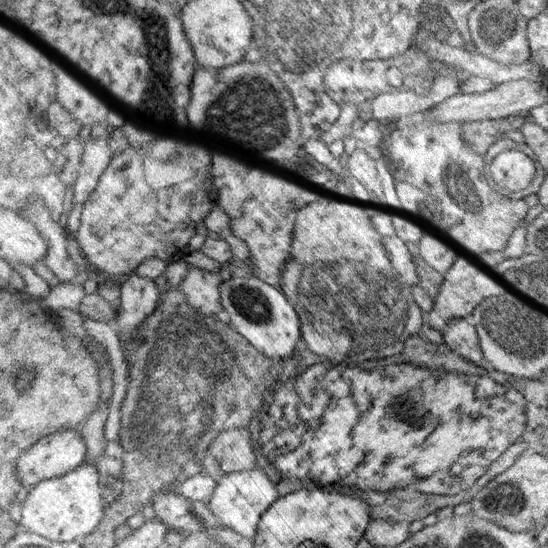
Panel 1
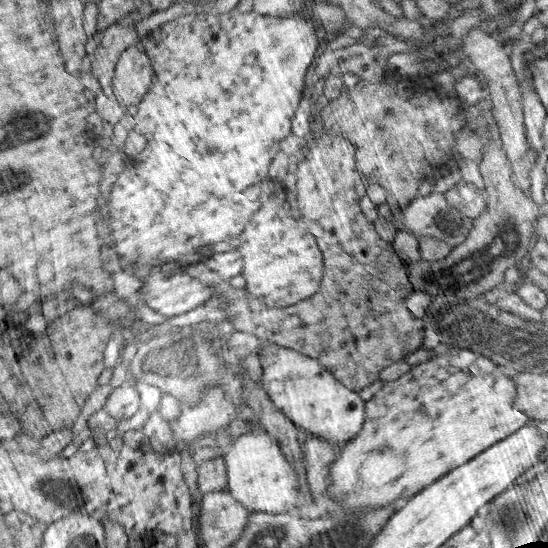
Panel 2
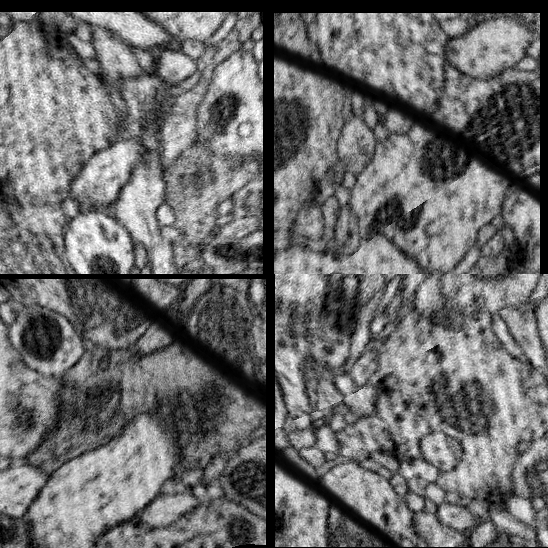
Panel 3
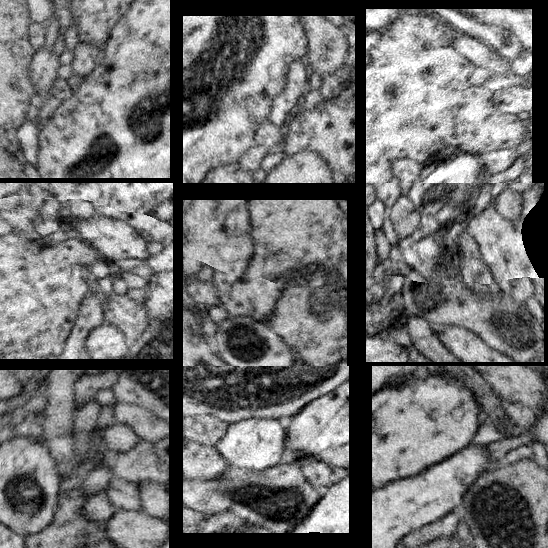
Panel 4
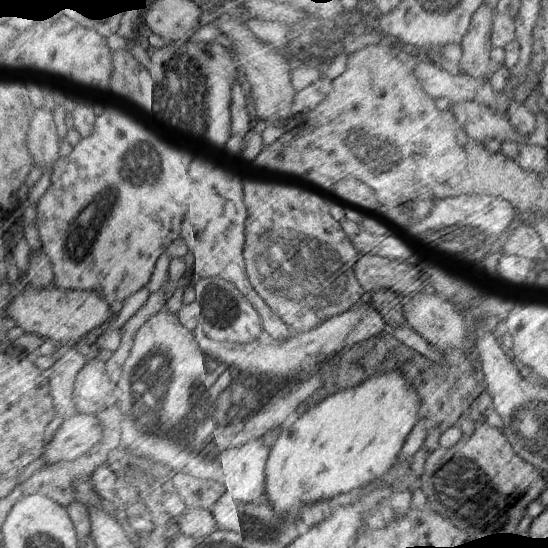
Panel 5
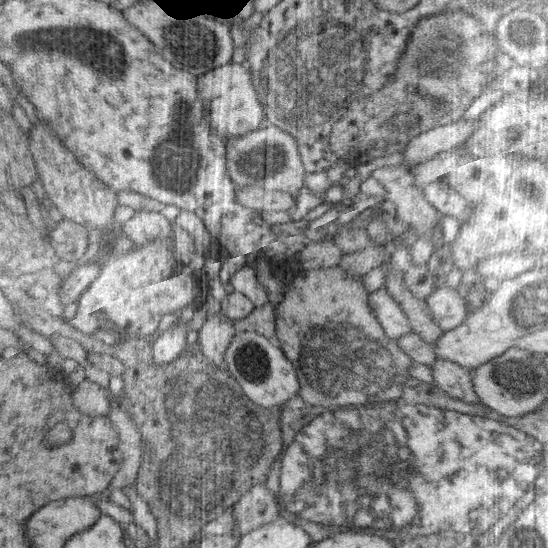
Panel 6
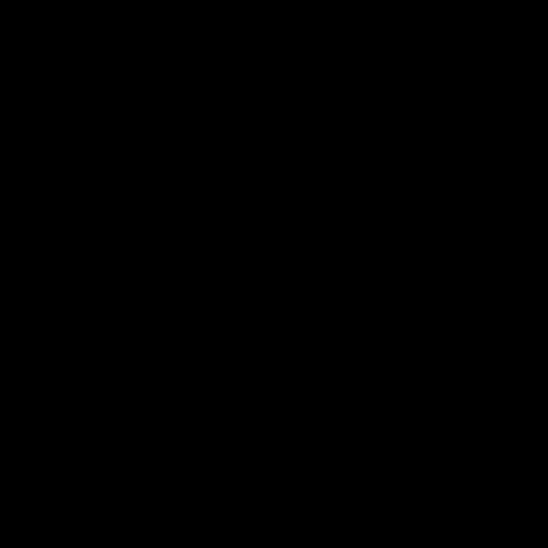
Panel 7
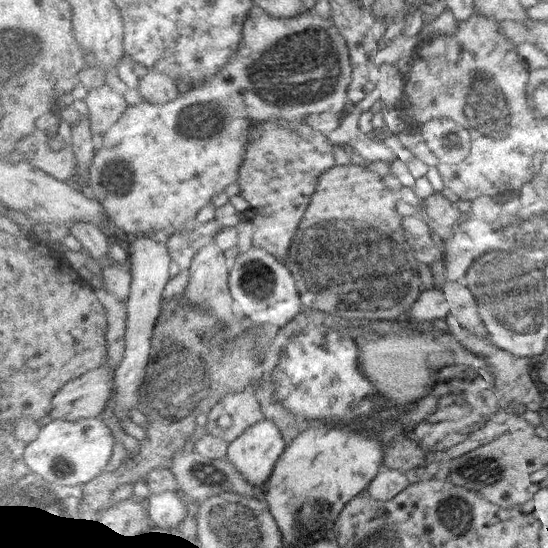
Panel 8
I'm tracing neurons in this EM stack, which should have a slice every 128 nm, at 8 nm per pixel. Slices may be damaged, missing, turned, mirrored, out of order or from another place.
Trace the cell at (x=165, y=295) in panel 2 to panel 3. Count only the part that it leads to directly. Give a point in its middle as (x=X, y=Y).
(x=370, y=259)

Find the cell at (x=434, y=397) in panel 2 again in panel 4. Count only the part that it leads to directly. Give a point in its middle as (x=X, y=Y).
(x=402, y=429)

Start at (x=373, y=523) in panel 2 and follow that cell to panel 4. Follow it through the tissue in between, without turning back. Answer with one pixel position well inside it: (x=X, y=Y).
(x=281, y=497)

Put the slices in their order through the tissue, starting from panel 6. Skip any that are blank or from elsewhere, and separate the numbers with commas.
6, 1, 8, 3, 5, 4, 2

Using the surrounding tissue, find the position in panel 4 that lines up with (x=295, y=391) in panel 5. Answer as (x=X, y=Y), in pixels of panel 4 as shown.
(x=308, y=386)

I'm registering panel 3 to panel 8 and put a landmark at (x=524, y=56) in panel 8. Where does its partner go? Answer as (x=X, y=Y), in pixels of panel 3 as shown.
(x=508, y=350)

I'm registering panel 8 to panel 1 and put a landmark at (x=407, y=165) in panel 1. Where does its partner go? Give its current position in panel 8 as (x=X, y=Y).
(x=441, y=98)

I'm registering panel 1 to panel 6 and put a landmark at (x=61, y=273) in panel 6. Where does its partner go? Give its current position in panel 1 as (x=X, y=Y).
(x=59, y=190)

